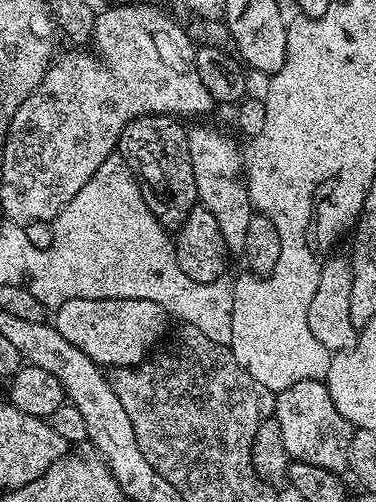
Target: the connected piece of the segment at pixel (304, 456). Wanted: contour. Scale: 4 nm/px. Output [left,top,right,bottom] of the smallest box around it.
[274,380,354,473]

